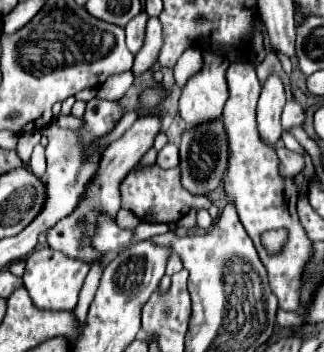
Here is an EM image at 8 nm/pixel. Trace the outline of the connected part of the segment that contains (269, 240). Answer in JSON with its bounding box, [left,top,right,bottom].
[263,231,287,253]

